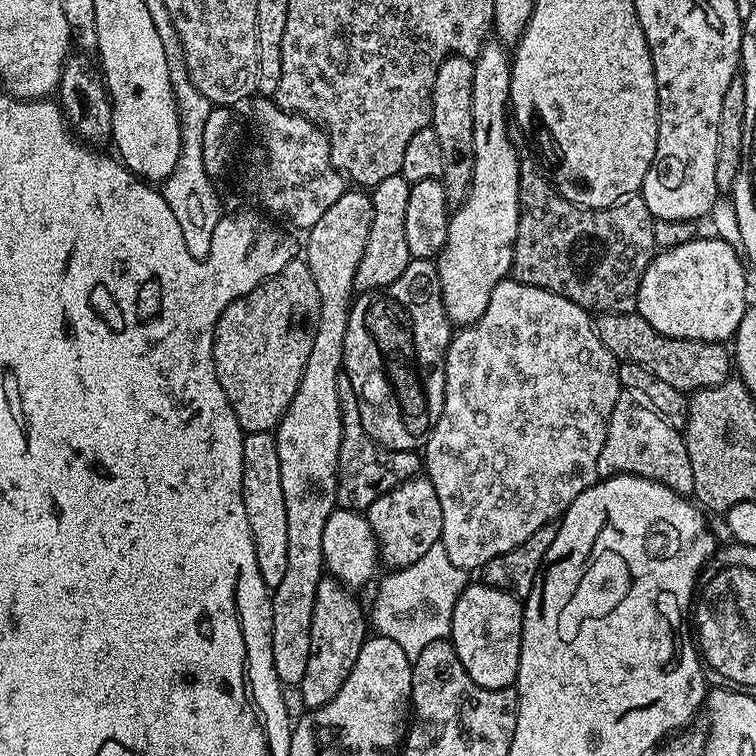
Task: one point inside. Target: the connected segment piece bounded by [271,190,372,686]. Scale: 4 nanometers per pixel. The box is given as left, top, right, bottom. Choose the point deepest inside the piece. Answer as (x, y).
(308, 437)

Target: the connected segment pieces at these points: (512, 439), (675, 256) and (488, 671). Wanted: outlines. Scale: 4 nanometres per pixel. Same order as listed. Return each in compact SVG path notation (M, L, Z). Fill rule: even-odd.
M505 278L494 286L490 294L490 302L476 323L461 327L448 344L448 352L444 355L444 412L432 427L432 432L422 448L422 468L429 482L438 494L438 503L442 506L442 530L440 543L444 545L446 554L450 554L450 562L465 570L483 569L490 558L498 558L498 554L506 554L514 550L534 530L559 521L565 510L586 490L596 483L596 463L598 454L602 454L602 446L608 433L608 419L614 410L616 400L621 394L620 370L616 357L602 346L596 333L596 325L587 308L578 306L550 290L535 288L529 284L520 284L517 280Z
M708 234L705 240L697 238L682 242L682 246L657 251L640 279L636 312L650 326L654 326L654 330L670 338L706 342L731 341L744 312L750 307L748 280L744 277L744 268L746 269L746 264L741 253L712 234Z
M483 582L469 583L468 587L462 590L458 602L454 602L450 639L458 654L458 662L462 662L466 674L470 674L470 678L478 686L498 692L502 688L512 688L515 685L522 646L523 621L524 605L513 593L503 592L501 588L492 588Z

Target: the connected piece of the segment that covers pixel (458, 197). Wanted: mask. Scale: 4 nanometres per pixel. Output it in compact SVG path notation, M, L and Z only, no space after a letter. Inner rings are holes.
M447 56L438 66L432 87L432 123L438 143L442 145L444 159L443 182L449 205L459 206L472 188L472 159L474 158L474 114L470 94L474 82L474 66L466 56Z

